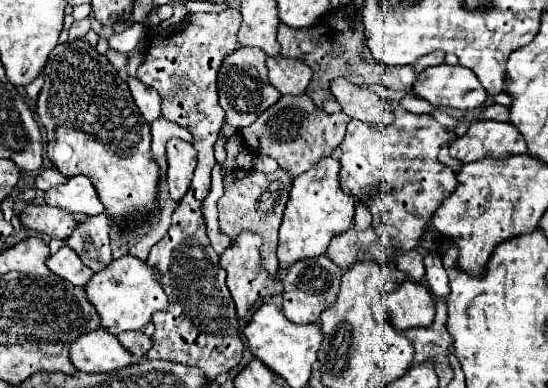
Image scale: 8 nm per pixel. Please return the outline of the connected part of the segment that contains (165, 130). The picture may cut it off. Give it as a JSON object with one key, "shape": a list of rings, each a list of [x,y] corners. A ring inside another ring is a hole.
{"shape":[[[158,117],[156,121],[150,123],[150,131],[152,131],[152,157],[156,159],[158,167],[160,167],[160,181],[164,183],[164,171],[166,171],[166,143],[172,137],[178,137],[187,142],[191,142],[192,135],[189,131],[180,129],[176,123],[166,121],[164,117]]]}

